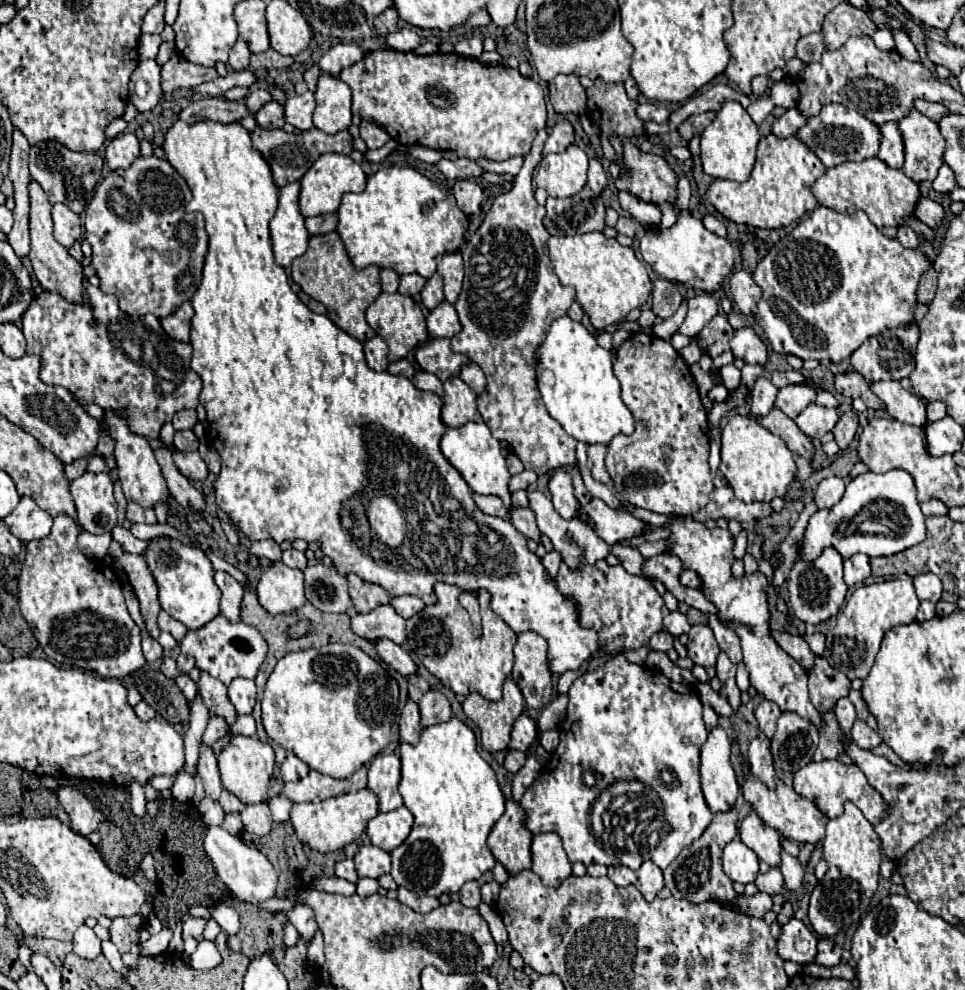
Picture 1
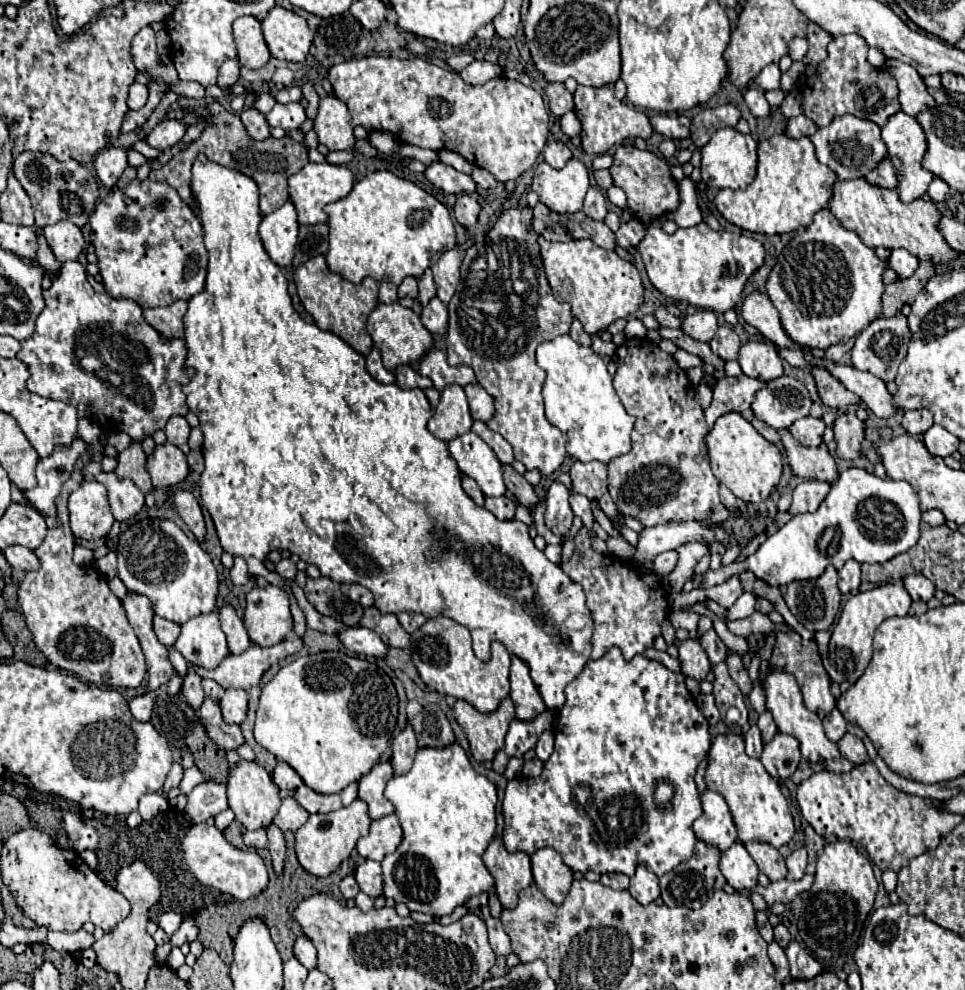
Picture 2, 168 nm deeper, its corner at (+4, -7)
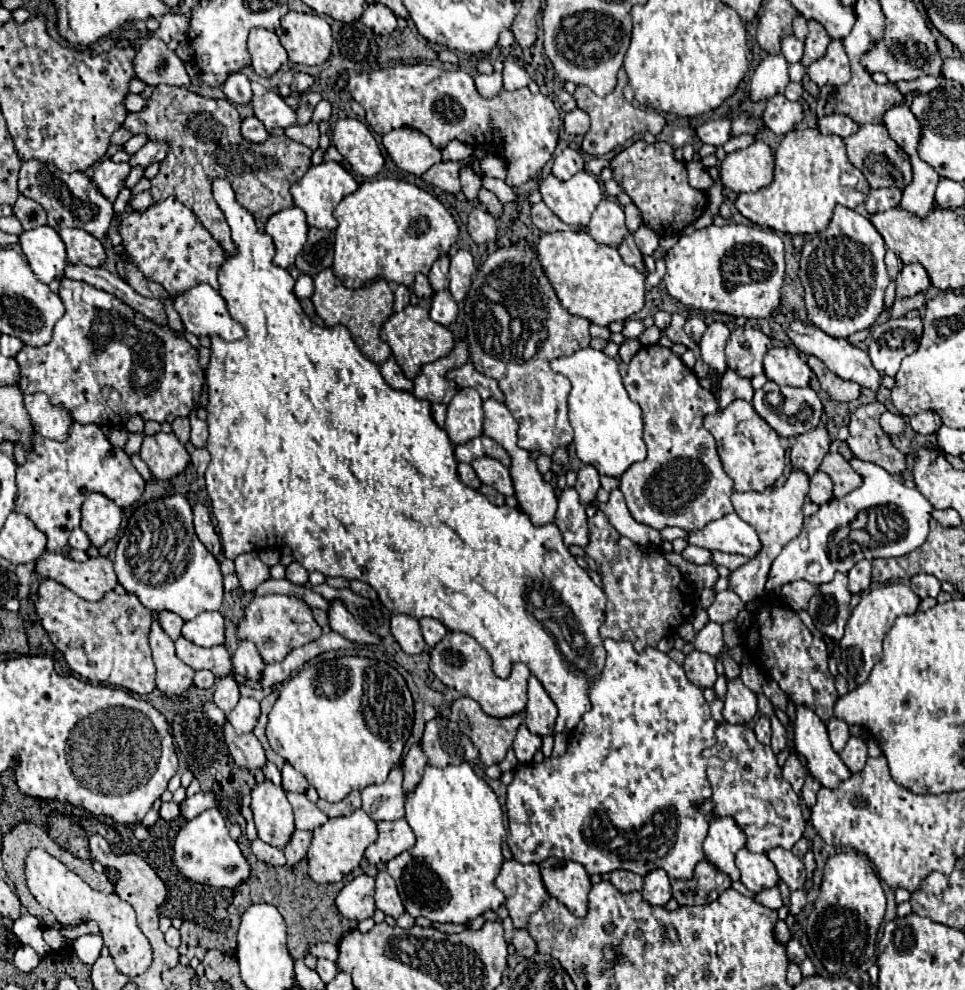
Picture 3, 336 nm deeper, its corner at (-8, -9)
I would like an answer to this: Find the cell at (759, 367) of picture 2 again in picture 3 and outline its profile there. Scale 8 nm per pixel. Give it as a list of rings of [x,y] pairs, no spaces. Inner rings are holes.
[[[772,348],[764,360],[764,372],[780,386],[808,386],[814,372],[796,348]]]

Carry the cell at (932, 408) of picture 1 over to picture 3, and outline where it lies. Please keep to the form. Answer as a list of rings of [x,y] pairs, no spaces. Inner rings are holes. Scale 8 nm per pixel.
[[[920,412],[910,418],[910,426],[918,434],[934,434],[942,426],[942,420],[936,412]]]

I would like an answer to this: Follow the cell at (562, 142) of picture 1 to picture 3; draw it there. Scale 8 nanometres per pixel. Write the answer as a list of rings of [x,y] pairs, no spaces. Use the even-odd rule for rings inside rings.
[[[564,148],[556,158],[554,158],[554,166],[552,166],[552,174],[558,180],[570,180],[576,172],[584,170],[584,160],[582,154],[574,148]]]

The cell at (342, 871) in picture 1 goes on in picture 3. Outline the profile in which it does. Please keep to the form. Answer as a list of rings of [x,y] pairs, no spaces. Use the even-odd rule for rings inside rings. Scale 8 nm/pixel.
[[[360,874],[350,880],[336,896],[336,908],[344,918],[366,920],[374,916],[374,878]]]

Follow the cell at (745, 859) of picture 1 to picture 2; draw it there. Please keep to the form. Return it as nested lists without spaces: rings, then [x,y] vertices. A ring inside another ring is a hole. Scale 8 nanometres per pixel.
[[[736,842],[722,852],[720,872],[734,890],[750,890],[758,884],[758,866],[742,842]]]

